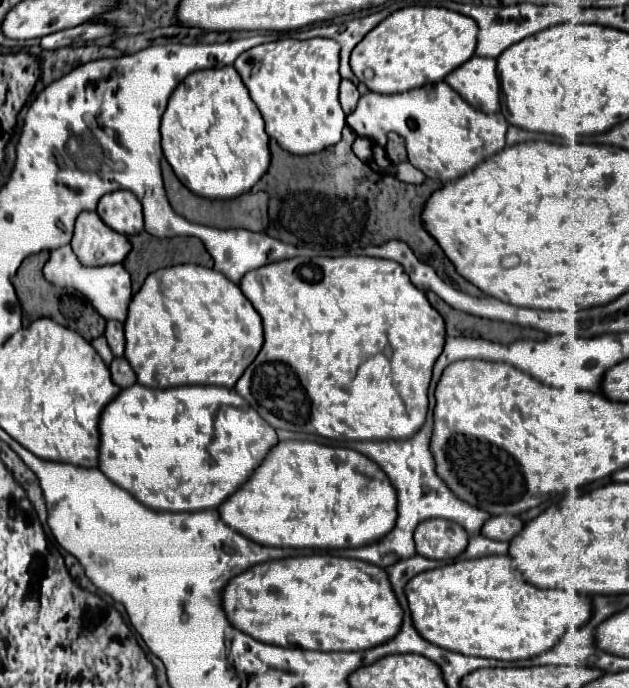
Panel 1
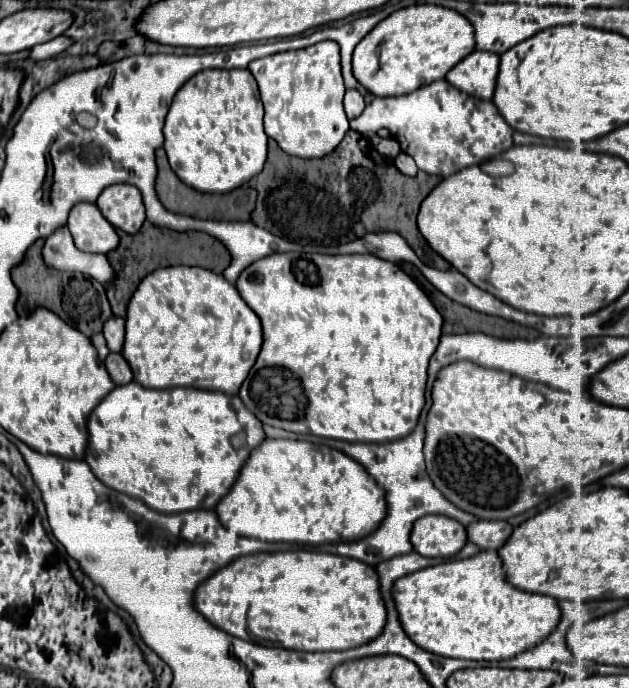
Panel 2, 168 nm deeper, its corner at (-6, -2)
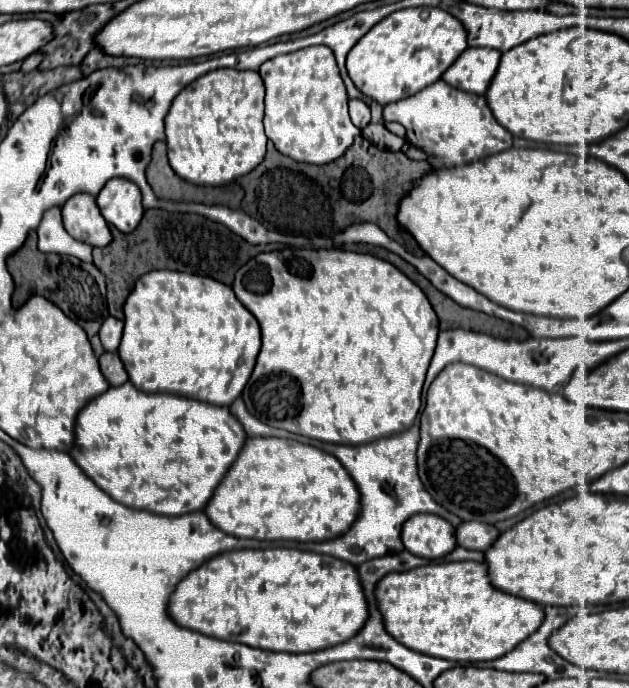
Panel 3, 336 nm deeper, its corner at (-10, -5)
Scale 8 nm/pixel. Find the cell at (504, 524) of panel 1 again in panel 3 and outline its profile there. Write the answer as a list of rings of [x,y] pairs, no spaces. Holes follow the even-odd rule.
[[[462,522],[456,528],[458,546],[468,548],[468,550],[486,552],[498,540],[498,536],[500,536],[500,530],[484,522]]]

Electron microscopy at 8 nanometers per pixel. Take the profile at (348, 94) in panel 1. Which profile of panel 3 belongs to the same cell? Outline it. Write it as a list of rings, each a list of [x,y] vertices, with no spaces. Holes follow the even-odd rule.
[[[350,100],[348,104],[350,104],[350,118],[354,126],[364,128],[370,122],[370,108],[362,100]]]

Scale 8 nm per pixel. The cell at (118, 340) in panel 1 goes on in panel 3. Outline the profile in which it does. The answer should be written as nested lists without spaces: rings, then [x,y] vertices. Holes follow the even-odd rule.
[[[106,318],[102,328],[100,328],[100,340],[106,352],[116,352],[122,340],[122,330],[124,330],[124,322],[118,318]]]

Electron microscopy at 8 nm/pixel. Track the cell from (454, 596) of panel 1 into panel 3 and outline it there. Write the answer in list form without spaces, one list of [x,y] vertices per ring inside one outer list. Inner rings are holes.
[[[484,562],[426,564],[408,572],[392,572],[378,584],[380,586],[376,588],[376,598],[384,614],[386,630],[404,646],[444,660],[486,662],[502,658],[530,634],[534,634],[544,620],[544,610],[540,604],[496,590],[490,584],[488,566]]]

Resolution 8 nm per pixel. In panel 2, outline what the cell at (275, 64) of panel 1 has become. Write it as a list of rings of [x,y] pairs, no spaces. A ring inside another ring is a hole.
[[[320,41],[306,49],[284,51],[256,59],[248,65],[258,81],[264,103],[264,131],[276,139],[280,149],[302,159],[324,157],[336,149],[350,129],[344,115],[344,81],[340,75],[340,47],[332,41]]]

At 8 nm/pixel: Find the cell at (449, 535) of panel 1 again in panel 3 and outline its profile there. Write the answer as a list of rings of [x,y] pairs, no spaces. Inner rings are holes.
[[[416,514],[402,526],[402,542],[410,554],[436,560],[456,548],[456,528],[434,514]]]

